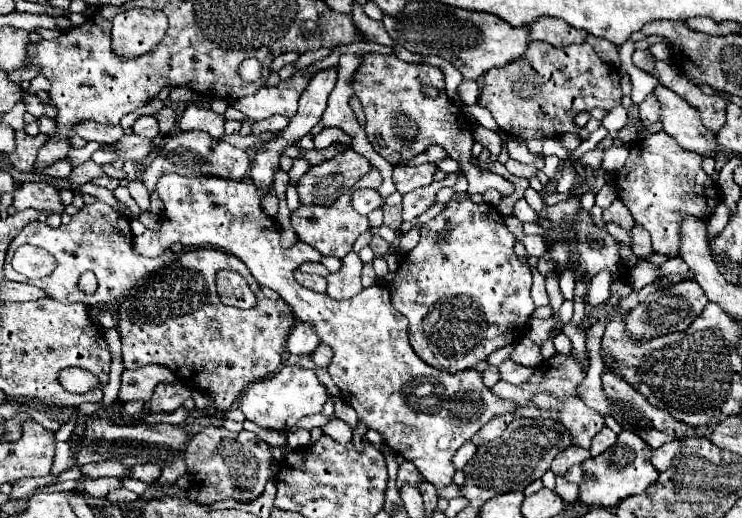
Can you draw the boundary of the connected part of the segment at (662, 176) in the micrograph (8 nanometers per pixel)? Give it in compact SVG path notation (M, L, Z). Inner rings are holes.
M659 131L647 139L635 141L631 145L631 153L629 153L625 165L615 173L617 195L631 209L635 221L651 233L655 253L665 253L669 257L677 255L677 251L679 251L679 217L683 217L683 213L695 215L695 217L707 221L709 215L715 211L715 201L719 201L719 189L713 183L713 179L707 177L705 171L701 169L701 161L703 161L703 157L699 157L697 153L685 151L671 135L667 135L665 131Z

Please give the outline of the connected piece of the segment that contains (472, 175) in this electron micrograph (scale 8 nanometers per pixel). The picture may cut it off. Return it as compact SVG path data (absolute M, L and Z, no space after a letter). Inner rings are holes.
M365 55L361 67L353 77L353 89L355 89L355 95L361 99L361 105L367 115L367 125L365 125L367 139L373 145L373 149L391 165L417 157L429 145L441 145L451 159L461 163L461 171L467 175L471 195L483 193L487 189L497 189L503 197L513 195L513 183L509 183L497 173L479 171L469 163L471 147L473 147L473 131L469 127L467 117L461 115L461 109L447 99L445 75L439 67L425 65L425 63L419 63L419 65L407 63L395 55ZM425 85L435 87L439 95L427 97L423 93ZM401 115L405 115L411 121L411 125L417 127L415 141L403 141L401 137L395 135L395 127L397 127L395 119Z

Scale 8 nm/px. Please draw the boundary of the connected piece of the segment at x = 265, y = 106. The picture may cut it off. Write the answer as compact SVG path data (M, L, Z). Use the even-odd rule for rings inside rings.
M297 71L291 79L281 81L277 87L261 87L255 95L238 99L232 106L253 121L263 120L277 113L291 119L295 115L299 95L307 87L307 83L309 75Z

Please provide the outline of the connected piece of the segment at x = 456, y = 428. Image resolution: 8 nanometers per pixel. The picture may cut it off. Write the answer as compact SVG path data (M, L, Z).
M163 175L157 181L157 193L165 203L165 211L161 215L161 229L145 231L143 235L135 237L135 251L151 257L163 253L163 249L167 249L173 243L181 243L183 247L213 245L239 257L259 285L277 291L281 299L291 307L295 317L301 323L311 325L313 331L319 335L321 343L333 349L333 361L327 371L335 381L335 385L341 389L343 399L357 411L357 415L371 429L383 433L385 443L395 453L415 463L417 469L425 473L425 479L435 485L435 489L443 489L453 483L453 475L455 475L453 455L465 441L469 441L493 417L517 411L517 403L495 397L495 393L491 393L491 389L483 383L483 375L479 371L465 369L453 375L447 371L435 371L431 365L427 365L413 351L407 335L407 317L403 317L391 305L391 295L387 289L373 285L363 289L359 295L351 299L335 301L329 295L321 295L299 285L293 277L295 269L305 261L321 261L321 253L317 253L305 243L295 243L289 249L281 247L281 233L277 229L277 223L263 213L261 209L263 197L259 195L259 189L255 189L255 185L249 185L245 181L227 181L227 179L187 179L181 175Z

